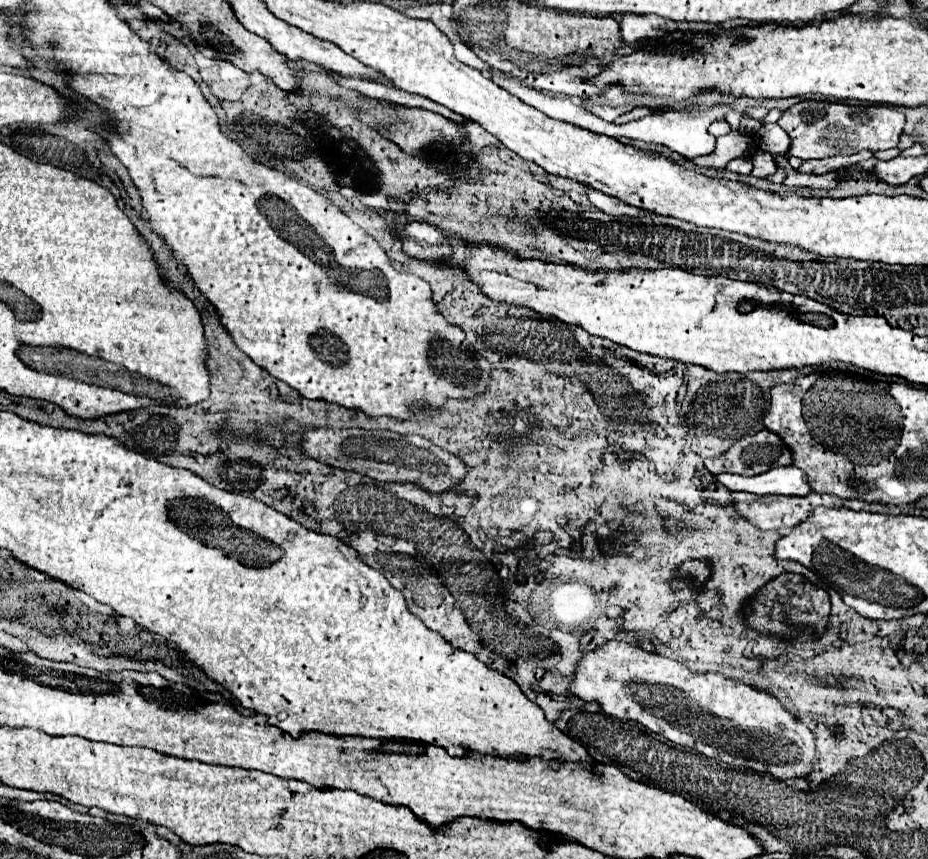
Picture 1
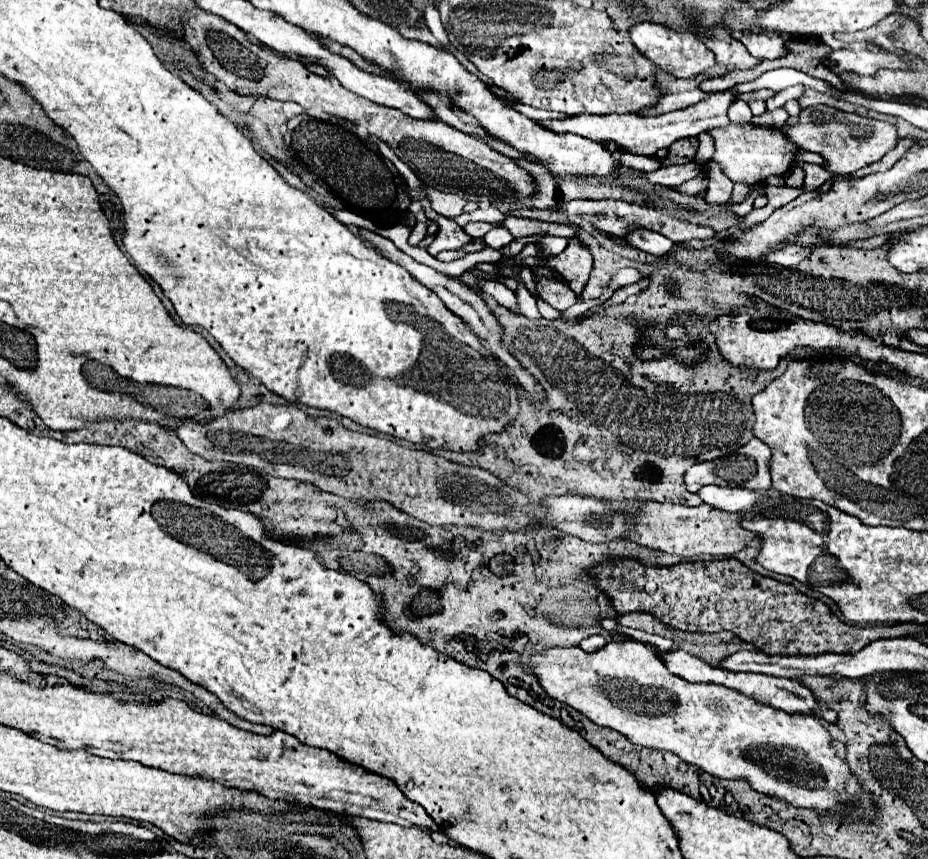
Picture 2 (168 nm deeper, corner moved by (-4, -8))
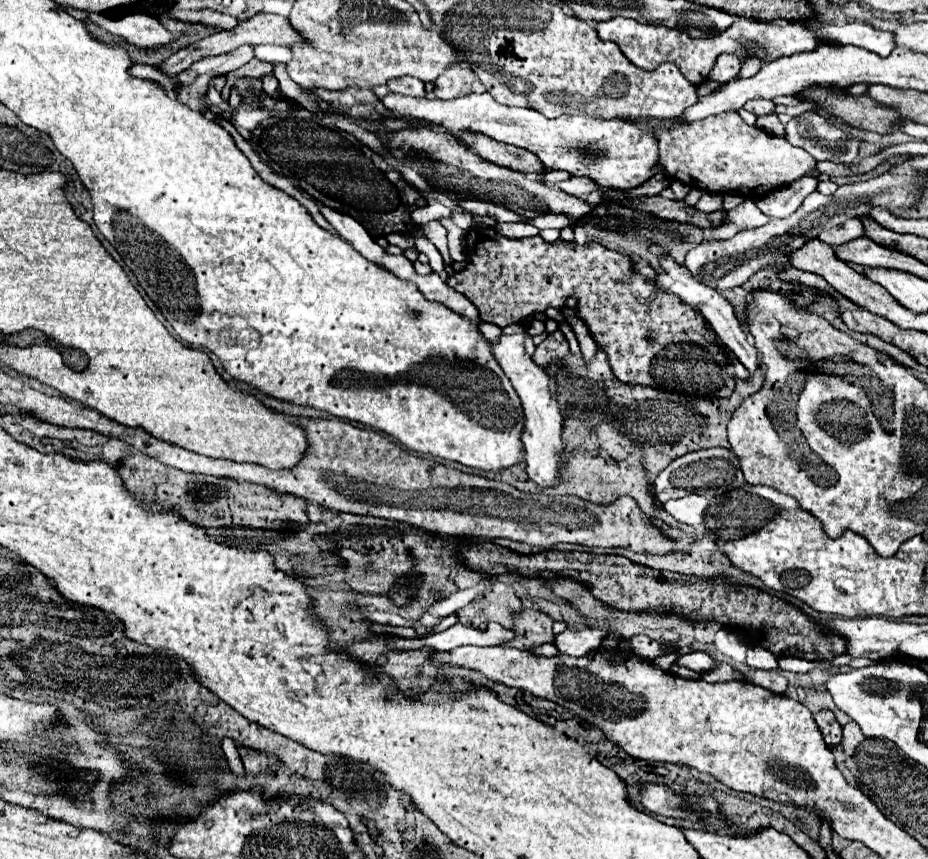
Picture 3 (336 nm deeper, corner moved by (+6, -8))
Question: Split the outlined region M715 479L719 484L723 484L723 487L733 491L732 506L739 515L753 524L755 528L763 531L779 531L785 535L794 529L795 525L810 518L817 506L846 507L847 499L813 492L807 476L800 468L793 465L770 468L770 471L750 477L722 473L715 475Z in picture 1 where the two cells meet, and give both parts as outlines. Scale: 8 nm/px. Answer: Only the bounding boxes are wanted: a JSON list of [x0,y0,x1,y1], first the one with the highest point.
[[715,465,813,497],[732,491,847,535]]

